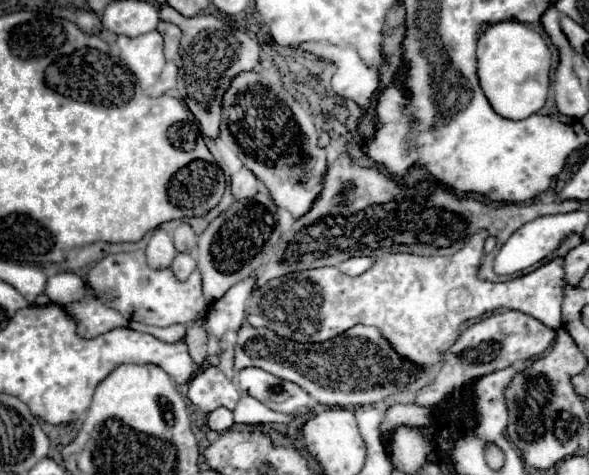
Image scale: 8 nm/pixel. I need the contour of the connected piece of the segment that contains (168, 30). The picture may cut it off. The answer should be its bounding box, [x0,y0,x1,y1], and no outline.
[157,22,181,60]

